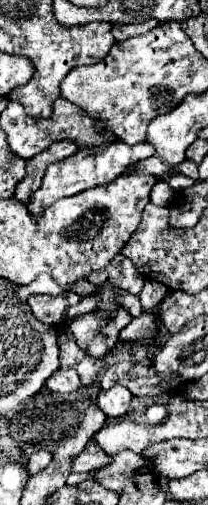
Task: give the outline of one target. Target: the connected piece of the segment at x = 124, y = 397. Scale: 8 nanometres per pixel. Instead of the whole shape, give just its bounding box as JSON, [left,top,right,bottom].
[97,387,131,417]

